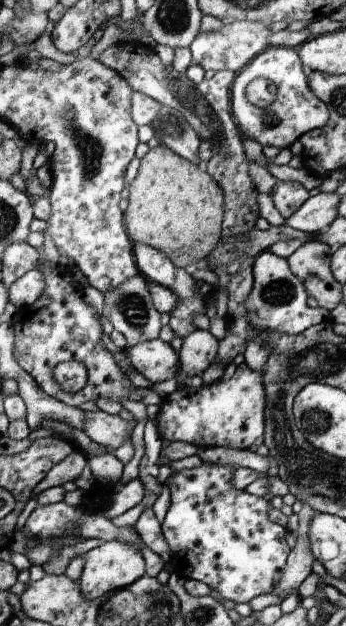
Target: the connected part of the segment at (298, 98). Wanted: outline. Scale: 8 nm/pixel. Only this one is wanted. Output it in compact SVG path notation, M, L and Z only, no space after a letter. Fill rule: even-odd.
M269 46L237 73L230 92L230 111L242 137L250 138L262 148L269 146L283 150L290 148L305 133L325 126L329 118L328 108L310 89L307 72L297 49ZM257 77L269 79L277 87L277 97L266 109L251 105L245 94L247 85Z

